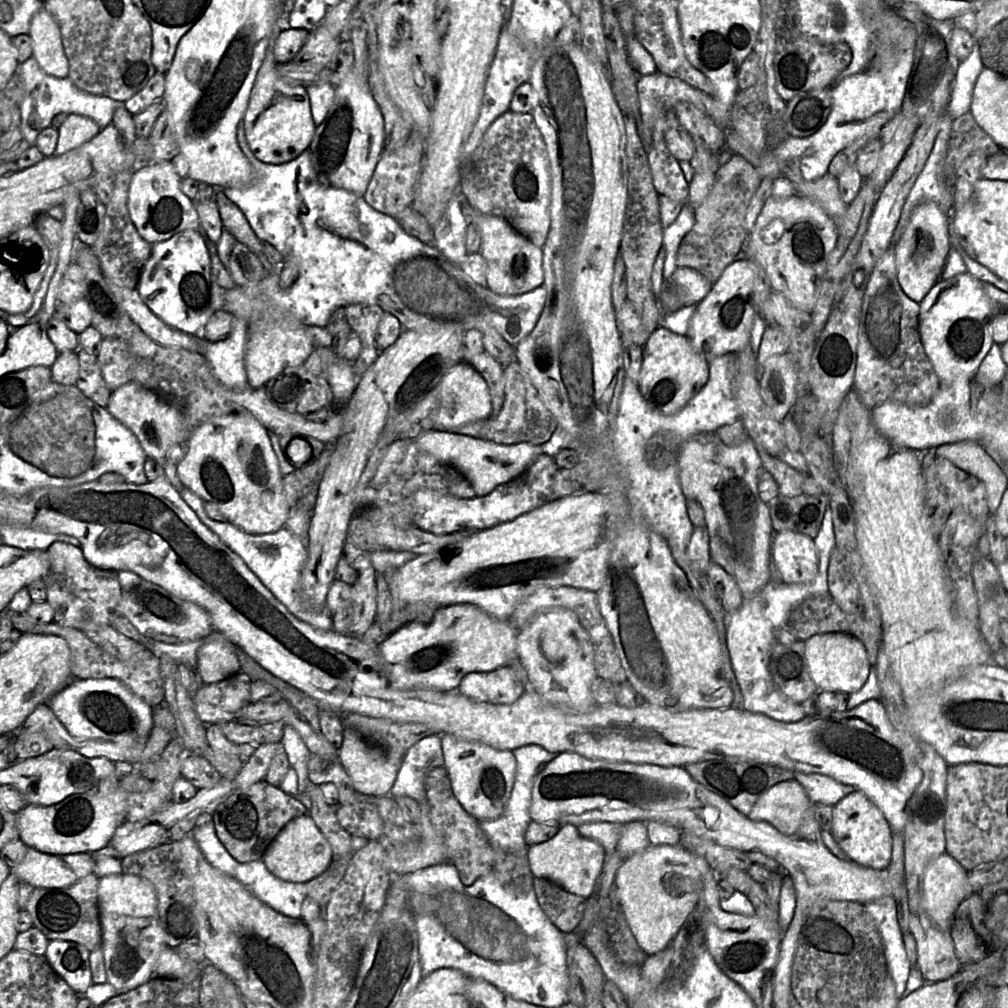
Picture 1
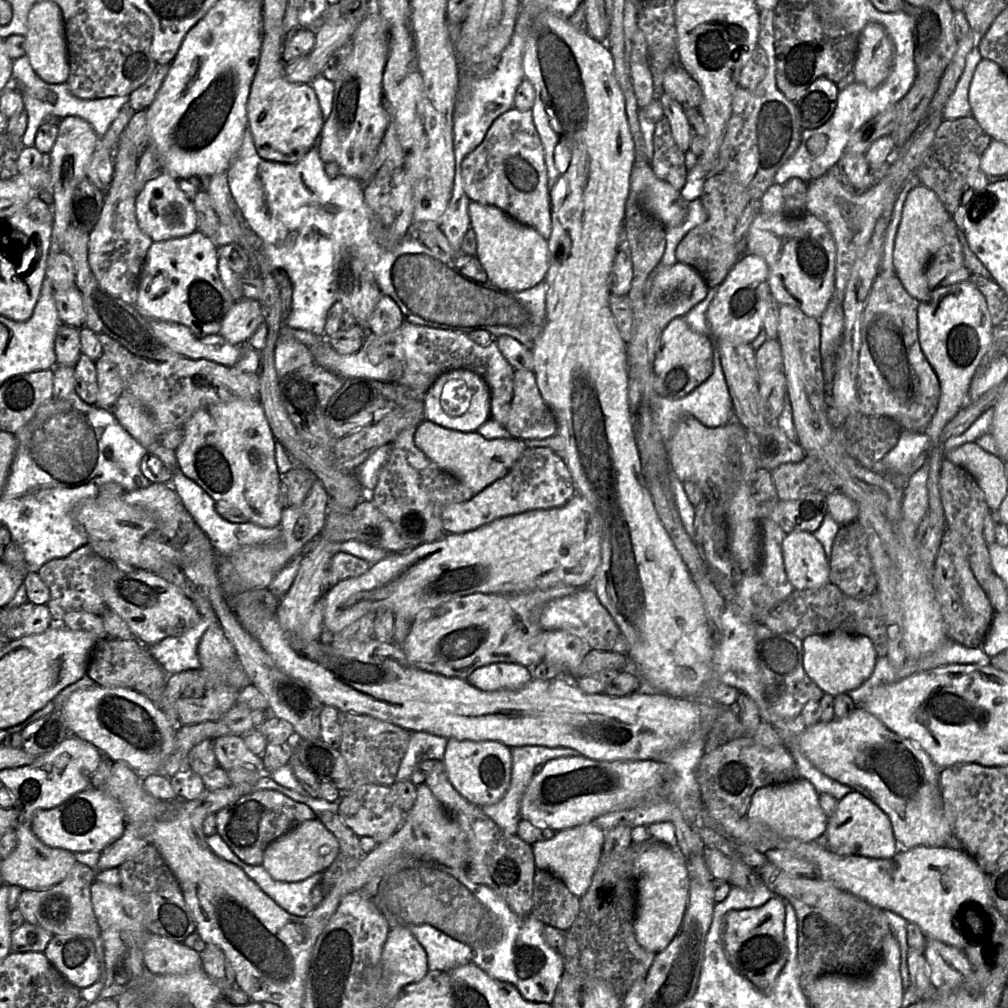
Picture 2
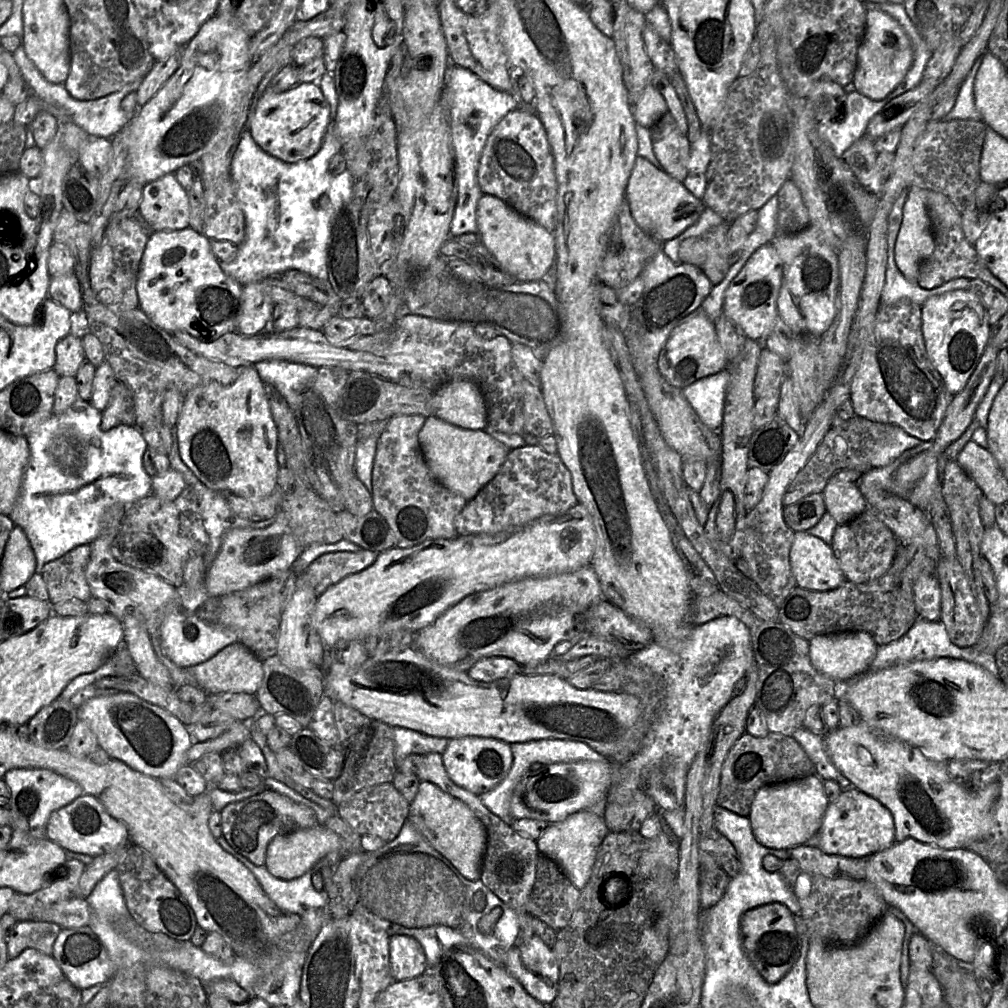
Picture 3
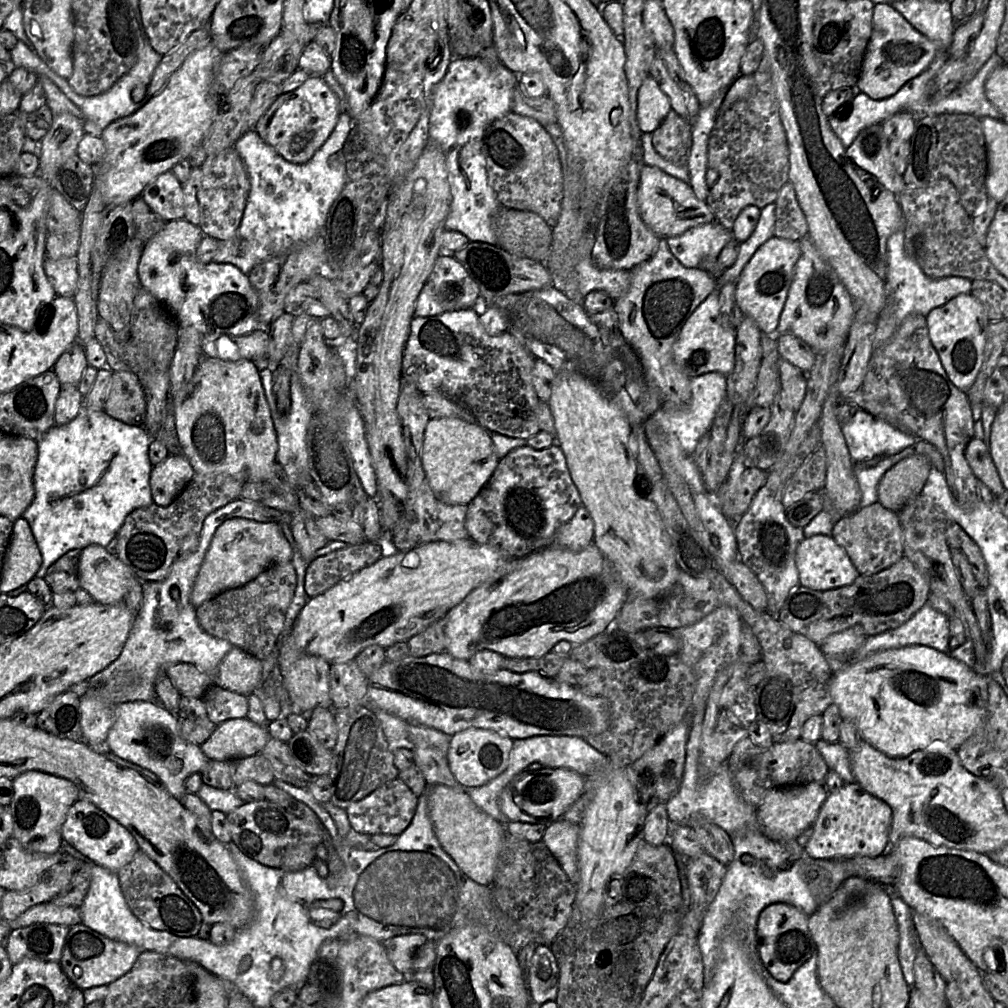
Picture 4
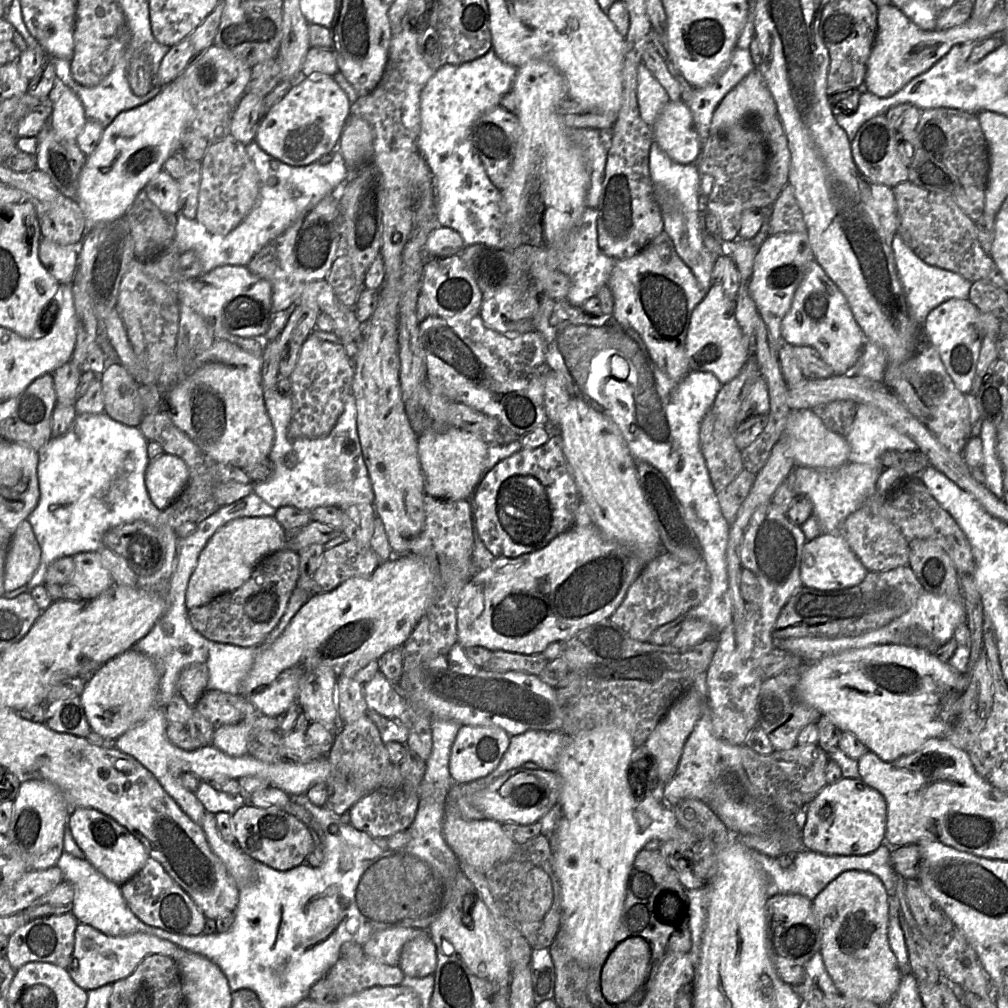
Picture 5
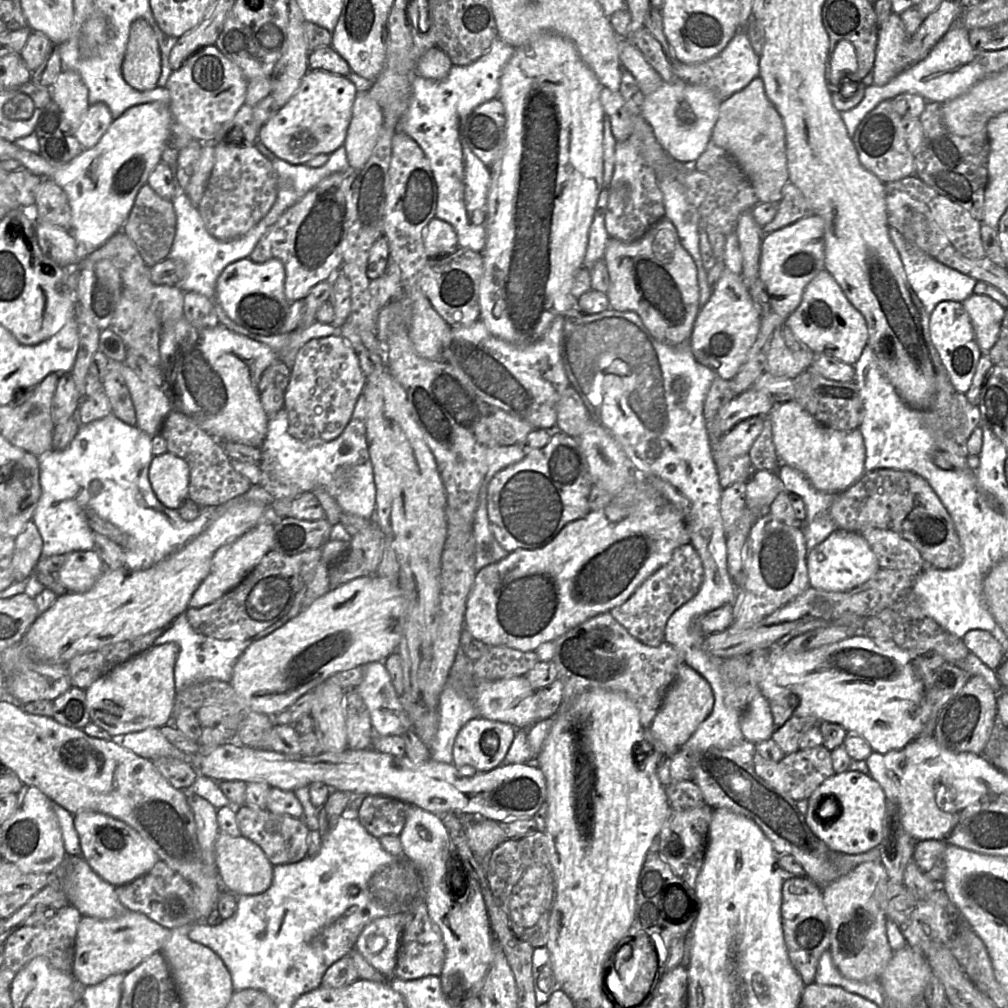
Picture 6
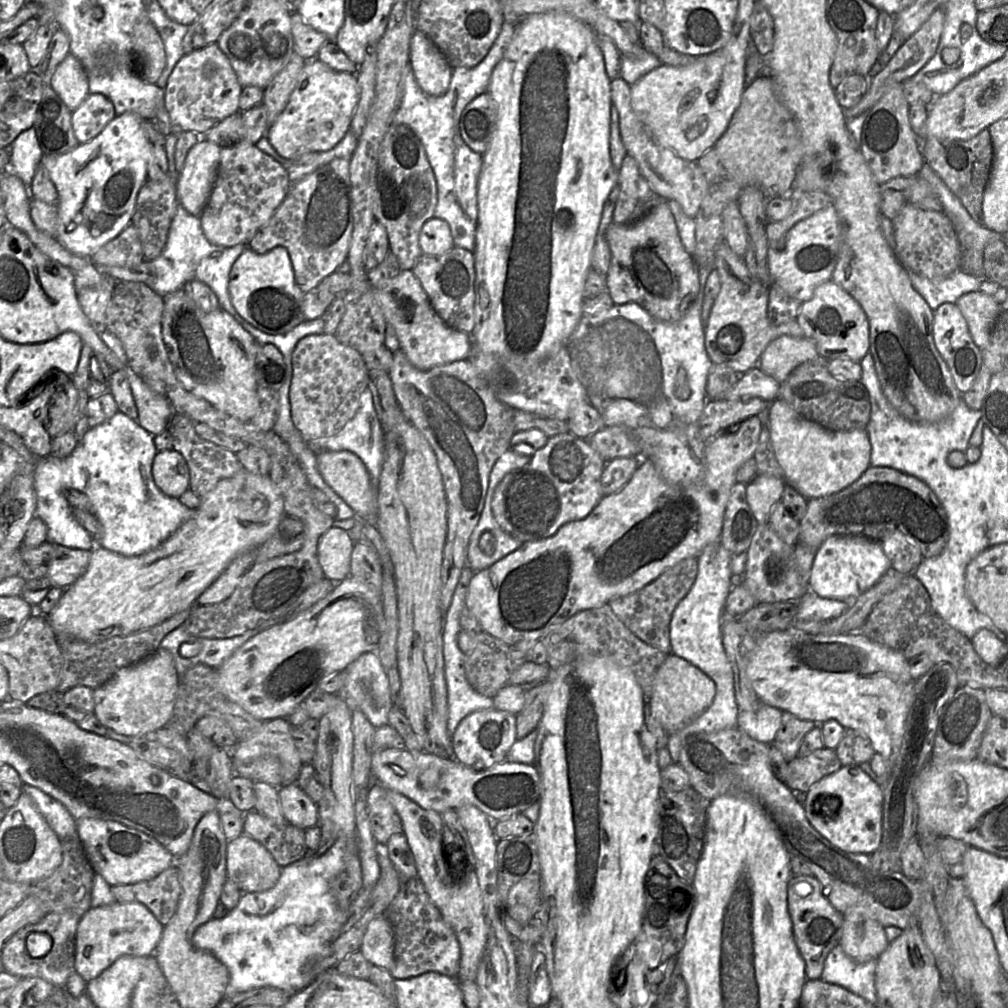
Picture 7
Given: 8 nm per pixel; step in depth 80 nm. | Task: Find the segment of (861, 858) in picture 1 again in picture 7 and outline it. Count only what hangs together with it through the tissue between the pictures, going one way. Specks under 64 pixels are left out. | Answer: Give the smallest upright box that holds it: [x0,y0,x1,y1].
[803,762,883,854]

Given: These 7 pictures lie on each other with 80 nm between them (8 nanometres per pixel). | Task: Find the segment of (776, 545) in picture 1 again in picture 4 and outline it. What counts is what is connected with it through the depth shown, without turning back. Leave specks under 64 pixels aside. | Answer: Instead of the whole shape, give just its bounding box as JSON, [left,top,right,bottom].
[795,534,860,591]

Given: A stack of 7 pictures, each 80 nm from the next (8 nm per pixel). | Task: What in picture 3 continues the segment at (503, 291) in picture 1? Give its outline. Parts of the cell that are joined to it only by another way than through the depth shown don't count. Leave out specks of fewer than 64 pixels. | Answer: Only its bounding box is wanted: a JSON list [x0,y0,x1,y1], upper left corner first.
[477,195,555,282]

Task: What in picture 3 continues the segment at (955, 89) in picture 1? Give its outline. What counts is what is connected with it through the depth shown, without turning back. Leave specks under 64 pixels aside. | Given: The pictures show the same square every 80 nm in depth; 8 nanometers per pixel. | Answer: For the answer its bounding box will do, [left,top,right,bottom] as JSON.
[943,55,984,120]

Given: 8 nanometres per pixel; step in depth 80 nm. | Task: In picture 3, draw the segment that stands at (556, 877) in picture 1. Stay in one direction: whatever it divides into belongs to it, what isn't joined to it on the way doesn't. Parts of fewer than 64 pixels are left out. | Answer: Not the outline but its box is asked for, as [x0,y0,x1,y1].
[536,810,607,891]

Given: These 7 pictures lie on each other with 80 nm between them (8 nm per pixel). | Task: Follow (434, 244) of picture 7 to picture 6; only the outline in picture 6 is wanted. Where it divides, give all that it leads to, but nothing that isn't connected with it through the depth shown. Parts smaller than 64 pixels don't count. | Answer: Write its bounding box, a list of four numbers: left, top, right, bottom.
[423,217,458,258]

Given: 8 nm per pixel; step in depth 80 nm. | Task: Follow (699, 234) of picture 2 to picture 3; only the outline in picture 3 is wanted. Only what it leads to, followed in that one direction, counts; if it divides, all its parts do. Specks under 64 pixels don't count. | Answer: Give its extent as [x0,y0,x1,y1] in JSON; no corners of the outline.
[678,221,733,286]

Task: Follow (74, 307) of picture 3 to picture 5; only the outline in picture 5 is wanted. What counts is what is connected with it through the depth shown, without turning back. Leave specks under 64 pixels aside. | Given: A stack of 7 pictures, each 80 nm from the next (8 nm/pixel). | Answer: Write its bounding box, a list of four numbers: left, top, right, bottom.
[39,237,79,283]

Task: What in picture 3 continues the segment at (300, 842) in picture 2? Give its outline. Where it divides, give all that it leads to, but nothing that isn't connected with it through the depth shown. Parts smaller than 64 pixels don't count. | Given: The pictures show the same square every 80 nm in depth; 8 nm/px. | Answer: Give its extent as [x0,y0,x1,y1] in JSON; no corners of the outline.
[265,824,340,880]

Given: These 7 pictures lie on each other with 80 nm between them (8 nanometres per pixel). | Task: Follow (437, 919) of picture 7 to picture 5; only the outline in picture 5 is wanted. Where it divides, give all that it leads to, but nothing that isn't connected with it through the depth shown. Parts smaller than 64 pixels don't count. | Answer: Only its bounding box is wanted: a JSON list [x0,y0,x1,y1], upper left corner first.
[398,931,437,976]

